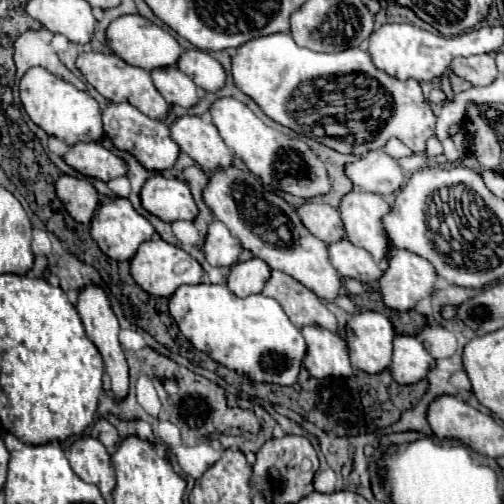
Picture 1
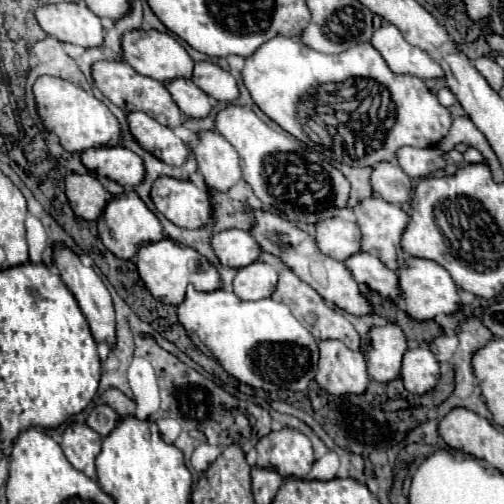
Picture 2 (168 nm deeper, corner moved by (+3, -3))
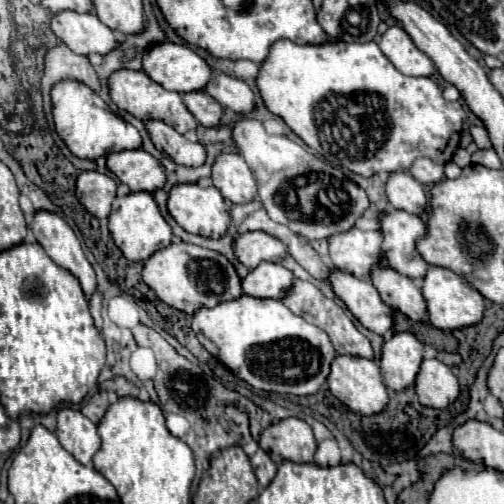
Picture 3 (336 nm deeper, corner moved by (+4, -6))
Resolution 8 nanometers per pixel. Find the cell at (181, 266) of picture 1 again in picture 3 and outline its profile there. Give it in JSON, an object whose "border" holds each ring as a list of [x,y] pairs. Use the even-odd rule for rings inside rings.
{"border":[[[186,242],[170,244],[154,252],[144,262],[142,280],[156,292],[156,296],[164,304],[182,310],[186,314],[192,314],[202,306],[216,306],[220,302],[236,300],[238,296],[242,296],[240,278],[234,266],[222,254]]]}

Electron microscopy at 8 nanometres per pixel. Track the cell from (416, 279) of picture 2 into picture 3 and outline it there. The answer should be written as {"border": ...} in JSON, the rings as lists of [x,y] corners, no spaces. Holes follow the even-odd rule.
{"border":[[[430,266],[422,280],[422,296],[426,300],[428,322],[440,330],[456,330],[464,326],[478,324],[484,316],[484,298],[476,288],[472,288],[462,276],[448,268]]]}

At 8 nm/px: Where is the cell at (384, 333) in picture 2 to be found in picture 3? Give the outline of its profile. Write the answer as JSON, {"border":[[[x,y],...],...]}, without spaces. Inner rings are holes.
{"border":[[[396,332],[382,344],[380,374],[388,390],[404,390],[414,384],[418,366],[422,362],[424,344],[410,332]]]}

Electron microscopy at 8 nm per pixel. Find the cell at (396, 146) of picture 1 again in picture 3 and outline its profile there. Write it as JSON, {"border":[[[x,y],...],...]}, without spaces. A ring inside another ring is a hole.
{"border":[[[418,158],[410,166],[410,174],[420,182],[420,184],[436,184],[444,178],[444,164],[436,164],[430,158]]]}

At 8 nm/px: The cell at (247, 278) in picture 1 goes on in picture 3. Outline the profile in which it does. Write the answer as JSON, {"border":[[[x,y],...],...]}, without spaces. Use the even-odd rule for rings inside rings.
{"border":[[[262,262],[242,280],[242,290],[254,298],[282,298],[294,276],[282,264]]]}

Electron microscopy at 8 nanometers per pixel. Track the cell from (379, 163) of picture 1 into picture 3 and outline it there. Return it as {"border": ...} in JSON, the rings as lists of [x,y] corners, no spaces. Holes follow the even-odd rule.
{"border":[[[392,172],[386,180],[388,202],[410,214],[422,214],[426,208],[426,194],[420,182],[416,182],[408,172]]]}

